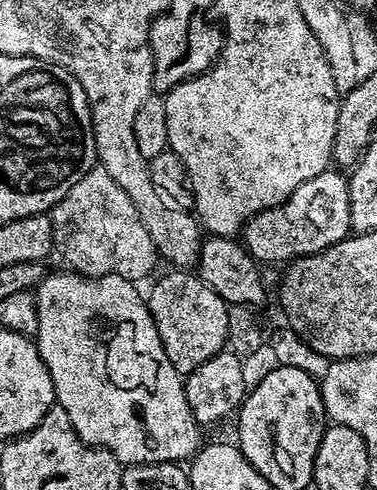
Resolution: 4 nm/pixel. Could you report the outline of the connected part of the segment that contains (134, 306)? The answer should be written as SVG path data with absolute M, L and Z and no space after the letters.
M64 272L65 274L46 273L45 278L35 287L37 295L37 315L39 316L39 328L35 335L37 350L41 353L43 364L48 368L53 381L53 396L56 405L62 406L80 438L89 446L111 452L117 457L117 461L125 466L134 466L144 462L180 462L192 459L202 445L202 427L197 425L195 416L191 416L191 408L187 408L187 396L185 395L185 383L182 375L167 360L167 352L163 352L163 344L159 340L159 332L155 328L153 318L149 314L146 299L136 290L134 283L128 278L120 278L114 274L104 274L101 278L91 278L76 272Z

